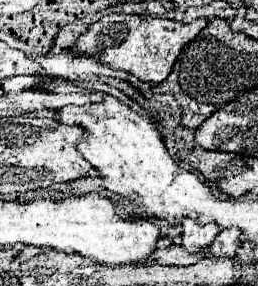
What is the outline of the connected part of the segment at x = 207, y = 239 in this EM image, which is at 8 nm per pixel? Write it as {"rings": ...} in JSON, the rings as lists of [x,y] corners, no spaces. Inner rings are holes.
{"rings":[[[187,217],[183,221],[183,245],[187,251],[199,251],[201,247],[209,247],[211,241],[215,239],[215,235],[221,231],[217,229],[219,225],[217,223],[207,223],[207,225],[201,225],[197,219],[193,217]]]}

